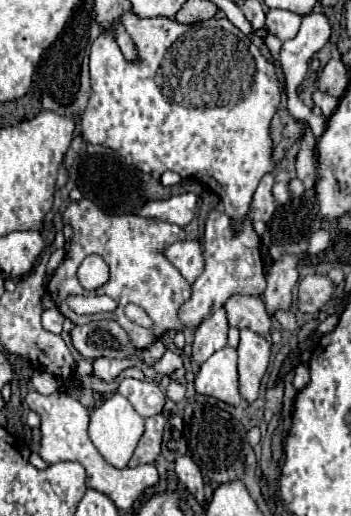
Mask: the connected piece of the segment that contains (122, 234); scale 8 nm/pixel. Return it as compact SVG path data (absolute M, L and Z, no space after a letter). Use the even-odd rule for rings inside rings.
M81 199L79 203L71 203L63 215L63 221L71 223L75 233L71 241L71 251L53 273L55 281L53 285L49 285L49 295L55 301L57 309L67 319L71 319L75 325L85 325L89 321L99 321L99 319L113 319L129 333L133 345L137 347L149 347L167 331L179 333L185 329L177 317L177 311L191 297L191 285L185 281L185 277L181 277L181 273L173 267L173 263L165 257L165 249L171 243L183 239L181 227L173 223L157 221L157 219L137 217L137 215L107 215L95 203L87 199ZM87 255L101 255L111 269L109 283L105 283L95 293L85 291L77 281L77 269ZM57 279L63 279L63 281L57 281ZM71 295L109 295L111 299L117 301L117 309L113 313L77 315L67 303ZM127 303L135 303L141 309L145 309L155 325L151 329L143 329L135 325L133 321L129 321L123 313Z

